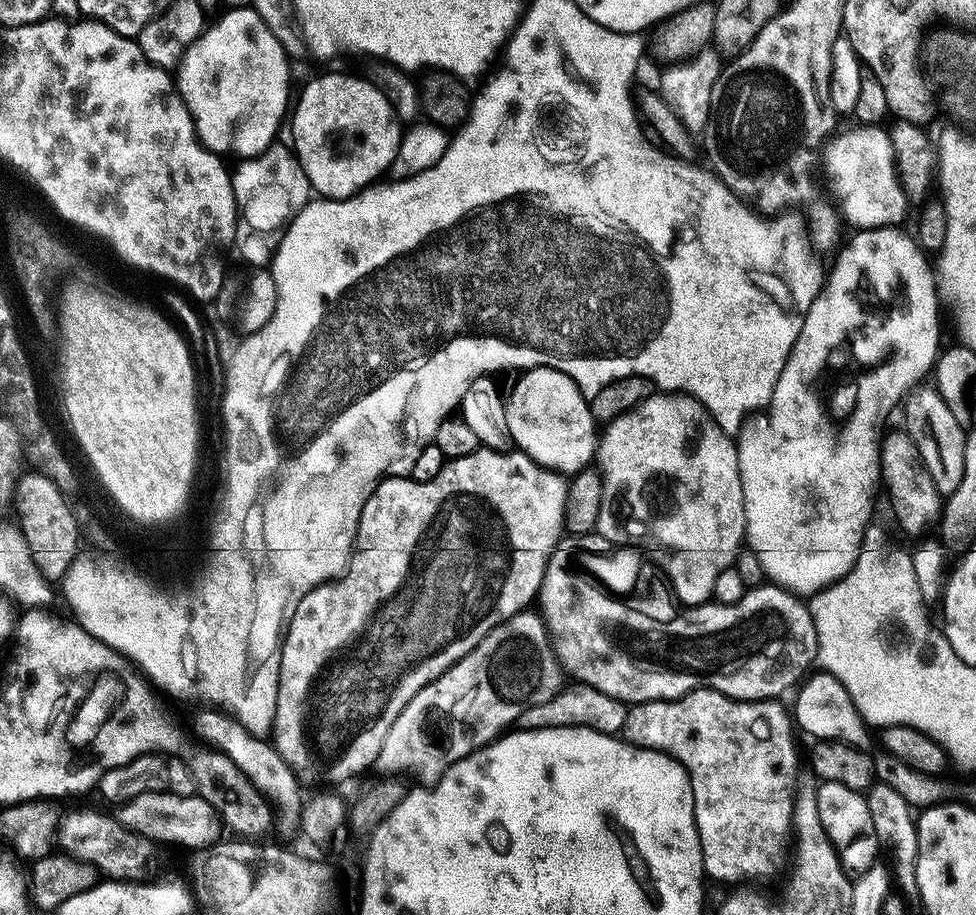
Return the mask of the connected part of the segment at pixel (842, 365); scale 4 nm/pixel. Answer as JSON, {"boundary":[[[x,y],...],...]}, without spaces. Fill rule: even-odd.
{"boundary":[[[896,226],[857,231],[848,249],[846,244],[835,257],[836,269],[832,272],[833,282],[844,292],[856,292],[860,288],[860,280],[868,280],[880,303],[880,309],[871,317],[873,322],[880,324],[880,336],[876,336],[876,344],[880,344],[880,348],[860,348],[856,356],[848,356],[848,336],[840,336],[835,330],[820,332],[821,305],[812,304],[804,315],[802,330],[788,356],[767,414],[753,415],[738,434],[736,449],[746,510],[747,543],[751,551],[759,555],[764,575],[773,585],[804,598],[836,583],[856,566],[864,532],[873,519],[876,487],[879,489],[882,484],[880,445],[886,428],[884,419],[895,408],[897,411],[901,407],[902,401],[923,381],[920,379],[927,372],[929,375],[933,371],[936,357],[942,351],[940,304],[936,301],[938,280],[933,265],[930,260],[928,264],[929,257],[917,241],[899,231],[902,230]],[[820,380],[831,381],[836,388],[834,408],[845,412],[837,432],[827,416],[829,409],[818,398],[816,383]],[[814,435],[819,442],[812,443]]]}

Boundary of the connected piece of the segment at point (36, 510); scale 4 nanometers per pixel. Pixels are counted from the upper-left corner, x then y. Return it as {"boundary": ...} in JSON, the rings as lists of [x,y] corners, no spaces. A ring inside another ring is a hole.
{"boundary":[[[39,474],[23,475],[15,489],[14,512],[20,515],[18,527],[24,533],[26,542],[30,546],[30,554],[34,562],[40,567],[40,572],[50,582],[59,581],[72,565],[78,555],[76,547],[82,544],[81,528],[79,524],[72,528],[77,513],[68,505],[69,497],[60,492],[58,486]]]}

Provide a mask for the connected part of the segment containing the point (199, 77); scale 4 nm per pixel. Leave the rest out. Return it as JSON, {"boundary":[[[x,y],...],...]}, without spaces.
{"boundary":[[[253,7],[228,8],[225,13],[217,24],[209,23],[188,48],[174,79],[205,148],[217,154],[233,152],[236,158],[255,157],[274,143],[280,123],[283,120],[285,123],[290,108],[288,87],[292,84],[292,72],[288,69],[290,57]]]}

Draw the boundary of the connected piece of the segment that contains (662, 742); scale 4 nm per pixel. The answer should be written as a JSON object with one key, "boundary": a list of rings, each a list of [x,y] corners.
{"boundary":[[[695,688],[692,692],[679,696],[677,700],[651,700],[645,704],[634,704],[629,707],[622,733],[623,739],[640,748],[658,750],[672,756],[688,772],[694,794],[694,814],[702,846],[704,875],[709,881],[721,880],[724,884],[736,884],[739,880],[752,882],[752,872],[768,874],[768,868],[772,868],[772,860],[776,860],[776,848],[780,848],[780,832],[790,832],[794,824],[794,793],[797,791],[796,775],[800,772],[800,760],[796,757],[796,740],[792,737],[792,730],[794,731],[794,720],[789,709],[787,707],[784,709],[775,699],[735,700],[710,688]]]}

